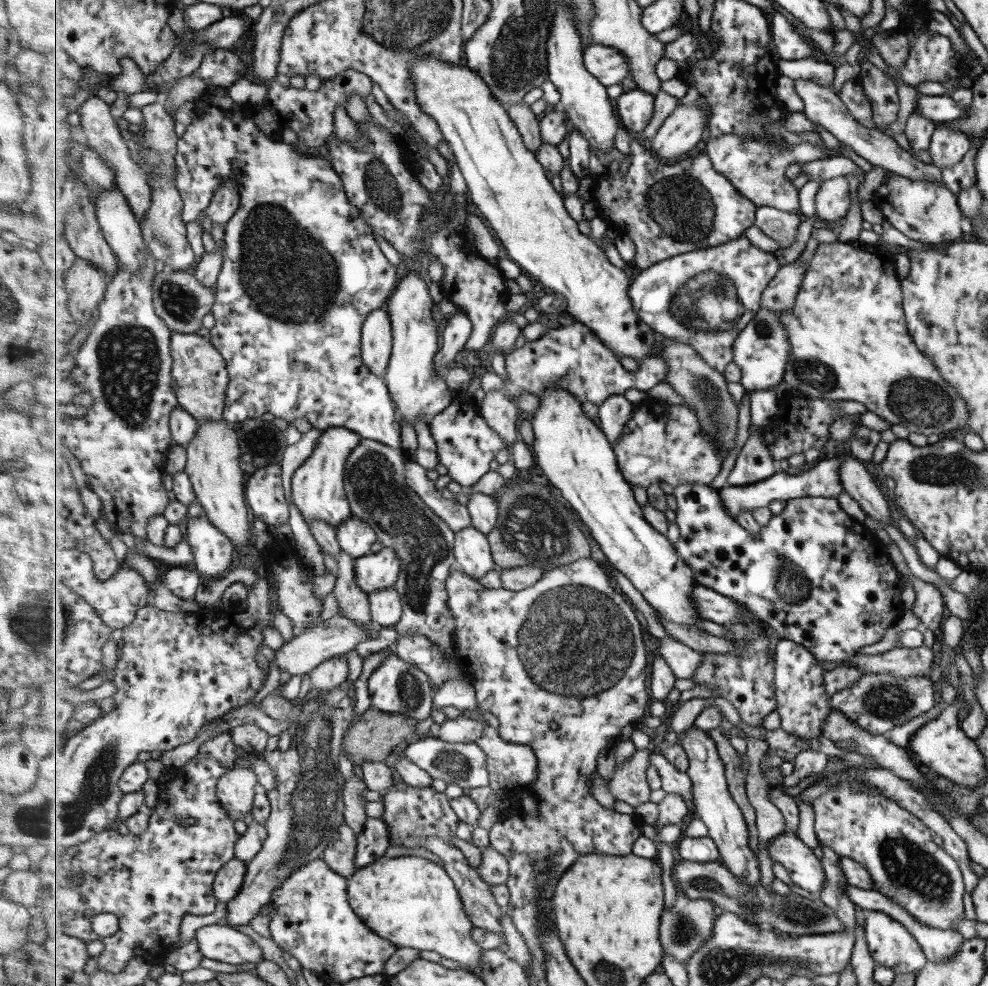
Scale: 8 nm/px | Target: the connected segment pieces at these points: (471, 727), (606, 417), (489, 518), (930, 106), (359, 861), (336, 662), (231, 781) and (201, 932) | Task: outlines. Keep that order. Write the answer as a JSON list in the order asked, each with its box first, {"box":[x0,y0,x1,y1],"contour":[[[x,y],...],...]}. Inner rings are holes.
[{"box":[437,716,486,744],"contour":[[[460,716],[443,722],[437,738],[451,744],[469,744],[476,743],[485,732],[486,722]]]},{"box":[598,394,633,445],"contour":[[[615,394],[598,407],[600,427],[612,445],[619,443],[625,426],[633,418],[633,403],[629,402],[623,394]]]},{"box":[468,493,499,535],"contour":[[[473,493],[468,500],[468,510],[472,516],[472,526],[486,535],[491,533],[499,520],[499,504],[497,497],[483,493]]]},{"box":[913,95,966,122],"contour":[[[917,95],[916,105],[913,111],[919,111],[921,115],[933,122],[945,122],[957,120],[965,116],[966,105],[961,105],[947,95]]]},{"box":[355,817,391,869],"contour":[[[367,817],[365,829],[357,836],[358,852],[356,853],[355,865],[359,869],[384,858],[385,851],[391,846],[389,825],[385,823],[382,817]]]},{"box":[310,656,349,695],"contour":[[[335,656],[335,658],[325,660],[323,664],[310,672],[310,684],[313,690],[326,695],[337,686],[345,684],[349,673],[347,657]]]},{"box":[218,768,259,820],"contour":[[[235,768],[225,774],[218,783],[219,801],[231,820],[243,820],[253,809],[253,798],[257,792],[259,778],[252,768]]]},{"box":[195,922,263,964],"contour":[[[217,922],[205,925],[195,933],[203,956],[229,964],[259,964],[263,950],[251,936]]]}]

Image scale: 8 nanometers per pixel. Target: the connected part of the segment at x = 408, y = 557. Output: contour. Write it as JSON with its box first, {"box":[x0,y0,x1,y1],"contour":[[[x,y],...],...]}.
{"box":[345,439,457,721],"contour":[[[363,439],[353,450],[345,468],[345,491],[353,515],[367,521],[375,529],[377,538],[385,547],[391,547],[401,557],[403,570],[397,579],[396,589],[403,601],[403,615],[395,624],[396,640],[386,649],[369,654],[364,660],[364,670],[356,684],[357,703],[353,708],[355,721],[372,706],[368,686],[371,673],[396,652],[398,637],[421,633],[443,648],[446,654],[456,654],[456,620],[448,605],[447,578],[457,565],[455,556],[456,531],[437,516],[422,498],[407,484],[407,461],[400,448],[391,447],[376,440]]]}

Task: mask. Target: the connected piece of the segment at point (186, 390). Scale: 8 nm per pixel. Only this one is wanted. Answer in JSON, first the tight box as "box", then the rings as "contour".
{"box":[172,330,230,421],"contour":[[[175,330],[172,334],[172,380],[176,386],[180,406],[188,410],[198,421],[225,421],[225,399],[230,384],[225,357],[215,348],[210,338]]]}

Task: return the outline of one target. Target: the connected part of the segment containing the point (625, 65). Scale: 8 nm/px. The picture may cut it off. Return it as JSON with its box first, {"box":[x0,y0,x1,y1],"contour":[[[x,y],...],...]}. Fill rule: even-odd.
{"box":[584,43,631,86],"contour":[[[599,43],[587,47],[584,49],[584,63],[605,86],[621,84],[625,78],[631,78],[629,57],[615,47]]]}

